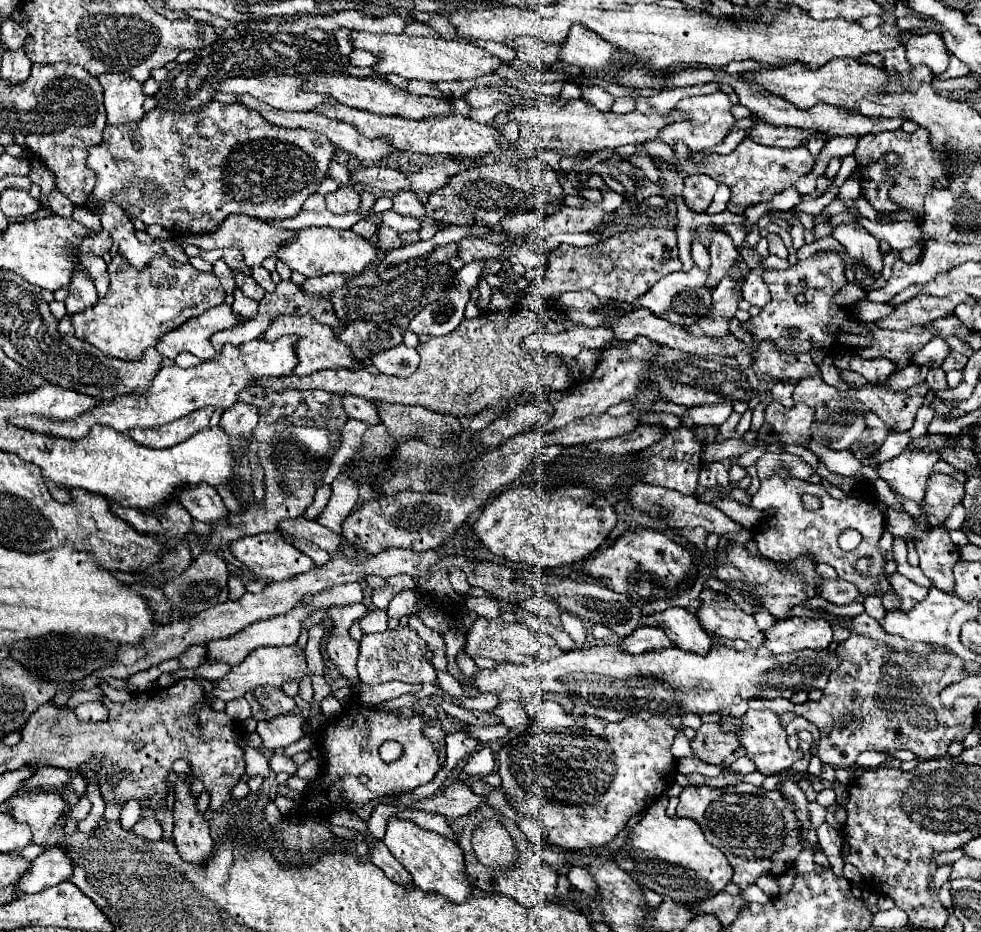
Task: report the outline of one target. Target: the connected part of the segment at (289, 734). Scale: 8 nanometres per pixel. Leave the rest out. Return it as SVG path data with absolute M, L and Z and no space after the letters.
M279 715L269 721L257 723L257 733L263 739L263 747L277 749L287 747L305 735L305 717L301 715Z

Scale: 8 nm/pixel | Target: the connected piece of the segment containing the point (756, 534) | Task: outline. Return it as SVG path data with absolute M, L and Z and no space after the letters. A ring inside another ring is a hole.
M777 475L763 479L759 491L753 495L751 499L751 507L765 511L769 507L775 509L773 517L761 519L761 523L755 527L753 531L753 541L759 545L759 553L763 557L769 557L773 561L783 561L783 563L791 563L791 559L803 555L803 553L813 553L817 557L819 563L829 563L831 567L835 567L835 571L839 573L841 579L847 579L851 583L855 583L861 589L861 595L869 593L871 589L877 591L877 595L881 597L881 589L879 589L879 577L877 575L885 575L883 567L885 567L885 557L879 551L879 537L884 531L883 514L875 507L873 496L860 493L859 488L847 495L843 500L839 500L843 505L839 505L839 501L833 498L827 492L826 488L820 483L807 483L801 479L781 479ZM801 493L813 493L817 495L823 505L817 511L807 511L801 503ZM843 529L857 529L863 535L863 541L859 543L859 547L855 551L847 551L843 553L837 545L837 537L841 535ZM867 557L871 561L867 575L859 575L855 569L855 563L859 559Z

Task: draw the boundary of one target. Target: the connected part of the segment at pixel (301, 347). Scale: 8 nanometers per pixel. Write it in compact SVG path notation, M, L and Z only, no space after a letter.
M281 315L263 332L266 341L275 341L284 335L297 335L299 341L295 343L295 353L297 353L297 367L293 371L293 375L311 375L315 371L321 369L337 369L337 367L345 367L345 369L359 369L361 365L355 365L355 361L351 361L351 349L347 349L347 345L339 345L339 341L335 341L335 333L331 327L311 319L309 315Z

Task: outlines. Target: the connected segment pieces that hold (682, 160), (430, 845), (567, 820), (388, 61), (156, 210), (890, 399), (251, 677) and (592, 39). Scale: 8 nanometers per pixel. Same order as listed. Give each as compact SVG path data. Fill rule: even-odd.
M743 139L737 145L737 149L729 155L717 155L717 153L705 155L699 163L693 161L691 149L687 149L687 145L683 145L681 141L673 143L671 149L675 153L675 159L667 163L673 165L677 173L683 173L683 175L703 173L713 177L717 183L725 183L731 189L731 199L727 207L731 213L737 213L737 215L743 215L749 205L771 201L773 195L777 195L787 187L793 187L801 175L807 175L813 169L813 157L807 147L795 147L795 149L765 147L755 143L753 139Z
M391 817L387 821L387 833L383 837L395 859L409 871L413 883L423 891L441 893L453 903L461 903L471 893L471 883L467 873L463 873L463 849L453 841L435 831L423 829L413 821Z
M545 701L539 721L497 753L497 773L509 803L517 811L543 821L553 845L565 851L601 849L617 837L635 813L647 811L651 803L665 793L667 785L673 785L677 775L677 761L671 755L675 735L677 729L663 717L653 717L649 721L629 717L619 723L607 723L597 717L575 719L557 703Z
M351 31L349 35L353 49L365 49L377 57L375 73L389 75L397 73L405 79L423 79L429 83L439 81L457 81L457 79L473 79L481 75L493 73L497 67L503 65L501 59L489 55L481 47L473 45L471 41L447 41L447 39L425 39L425 37L409 37L401 35L373 35L363 31Z
M211 101L191 113L171 113L155 107L139 123L107 125L103 143L89 149L87 167L95 171L97 185L89 195L87 209L95 213L101 203L111 201L131 219L141 219L145 225L157 223L171 235L209 233L209 229L217 229L219 223L233 213L287 219L301 211L305 199L313 195L317 185L327 177L333 153L335 147L323 133L271 125L239 103L225 105Z
M845 383L849 387L849 395L857 397L869 411L877 413L887 425L893 427L893 433L903 433L913 427L915 413L921 405L925 405L925 397L935 393L927 383L917 383L905 391L893 391L881 385L863 385Z
M287 645L287 647L259 647L253 653L249 653L237 667L231 669L231 673L227 673L221 681L219 687L213 689L213 695L229 701L229 699L237 699L243 697L247 691L255 689L255 687L277 687L281 689L283 683L299 683L305 675L309 675L309 667L307 667L307 657L305 651L299 645Z
M573 25L569 29L567 41L563 41L559 59L563 63L581 67L585 71L601 71L605 73L609 67L613 67L617 55L617 47L613 47L609 41L603 41L597 33L591 33L583 25Z

